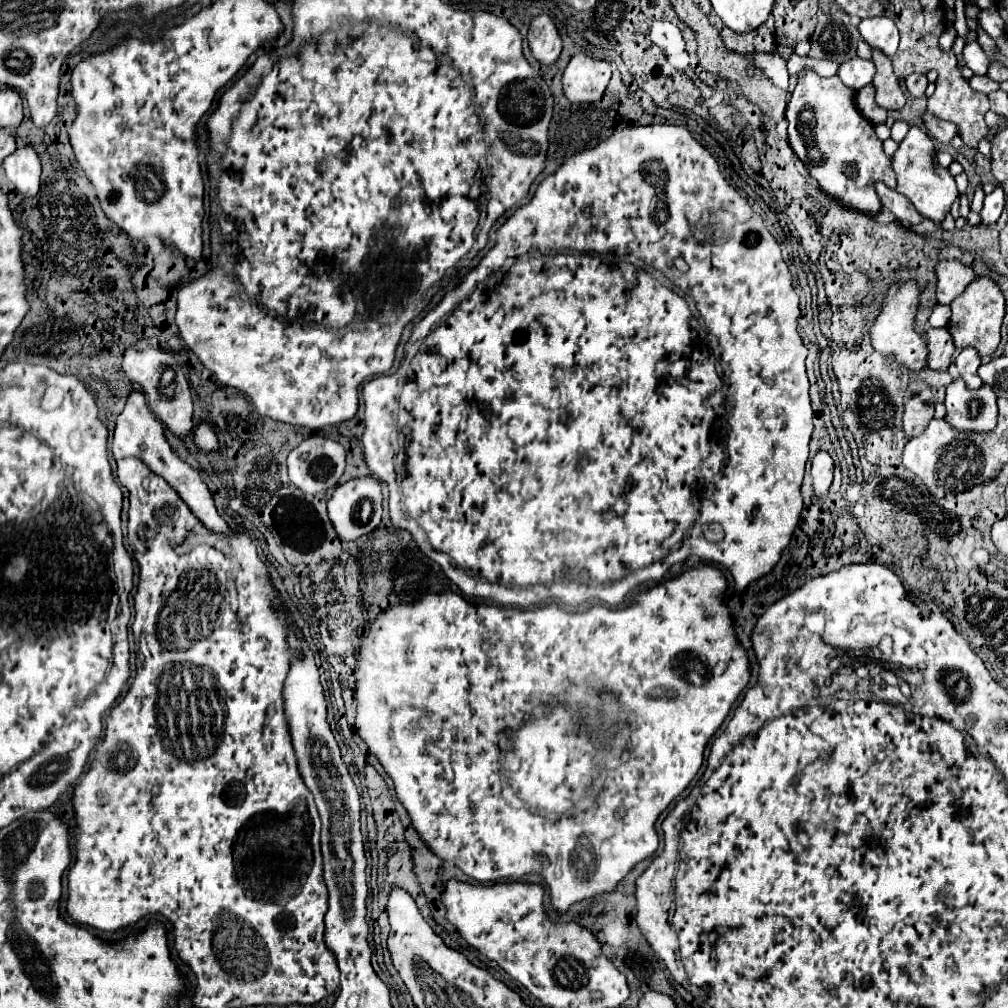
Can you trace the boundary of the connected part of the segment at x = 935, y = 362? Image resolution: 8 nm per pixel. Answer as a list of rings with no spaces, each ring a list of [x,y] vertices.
[[[946,327],[942,329],[926,329],[928,339],[928,369],[932,371],[946,371],[952,365],[954,357],[954,343]]]

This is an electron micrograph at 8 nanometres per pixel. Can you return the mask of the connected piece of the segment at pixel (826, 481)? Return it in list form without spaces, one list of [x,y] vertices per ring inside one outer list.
[[[820,451],[812,461],[812,479],[814,479],[814,495],[822,501],[830,487],[834,477],[834,461],[826,451]]]

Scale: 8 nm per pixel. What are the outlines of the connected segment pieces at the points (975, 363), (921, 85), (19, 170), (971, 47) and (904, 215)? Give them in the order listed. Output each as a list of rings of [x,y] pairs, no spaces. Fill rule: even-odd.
[[[972,347],[960,351],[960,355],[954,361],[960,379],[964,379],[964,383],[966,383],[968,389],[980,389],[982,387],[982,381],[980,381],[978,373],[976,373],[976,369],[980,367],[980,363],[982,363],[982,359],[978,357],[978,353]]]
[[[908,75],[906,77],[906,91],[910,97],[924,97],[924,91],[926,91],[926,85],[928,85],[928,79],[926,75]]]
[[[18,147],[2,163],[6,179],[14,183],[16,191],[24,197],[32,197],[40,189],[40,159],[32,147]]]
[[[974,41],[974,43],[968,43],[968,45],[964,47],[964,53],[962,53],[962,55],[964,55],[966,65],[968,65],[976,75],[987,74],[990,62],[976,41]]]
[[[876,183],[876,193],[878,193],[882,205],[886,205],[898,221],[908,221],[908,223],[922,221],[922,215],[912,207],[912,203],[904,195],[896,193],[894,189],[886,187],[884,183]]]

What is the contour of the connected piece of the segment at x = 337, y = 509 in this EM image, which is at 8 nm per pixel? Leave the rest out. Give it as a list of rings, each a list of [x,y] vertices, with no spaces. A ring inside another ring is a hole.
[[[358,477],[350,479],[344,485],[336,487],[334,495],[328,501],[328,517],[336,535],[342,541],[356,541],[370,531],[374,531],[382,519],[382,489],[374,477]]]

